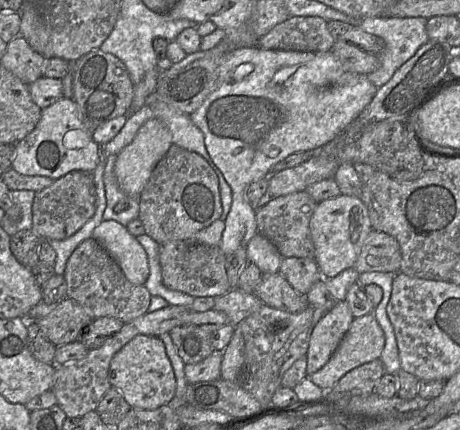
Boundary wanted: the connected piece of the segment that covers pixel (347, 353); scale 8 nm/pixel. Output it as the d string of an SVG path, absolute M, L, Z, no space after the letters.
M374 315L354 318L328 362L309 378L318 387L332 390L349 371L381 357L385 335Z

